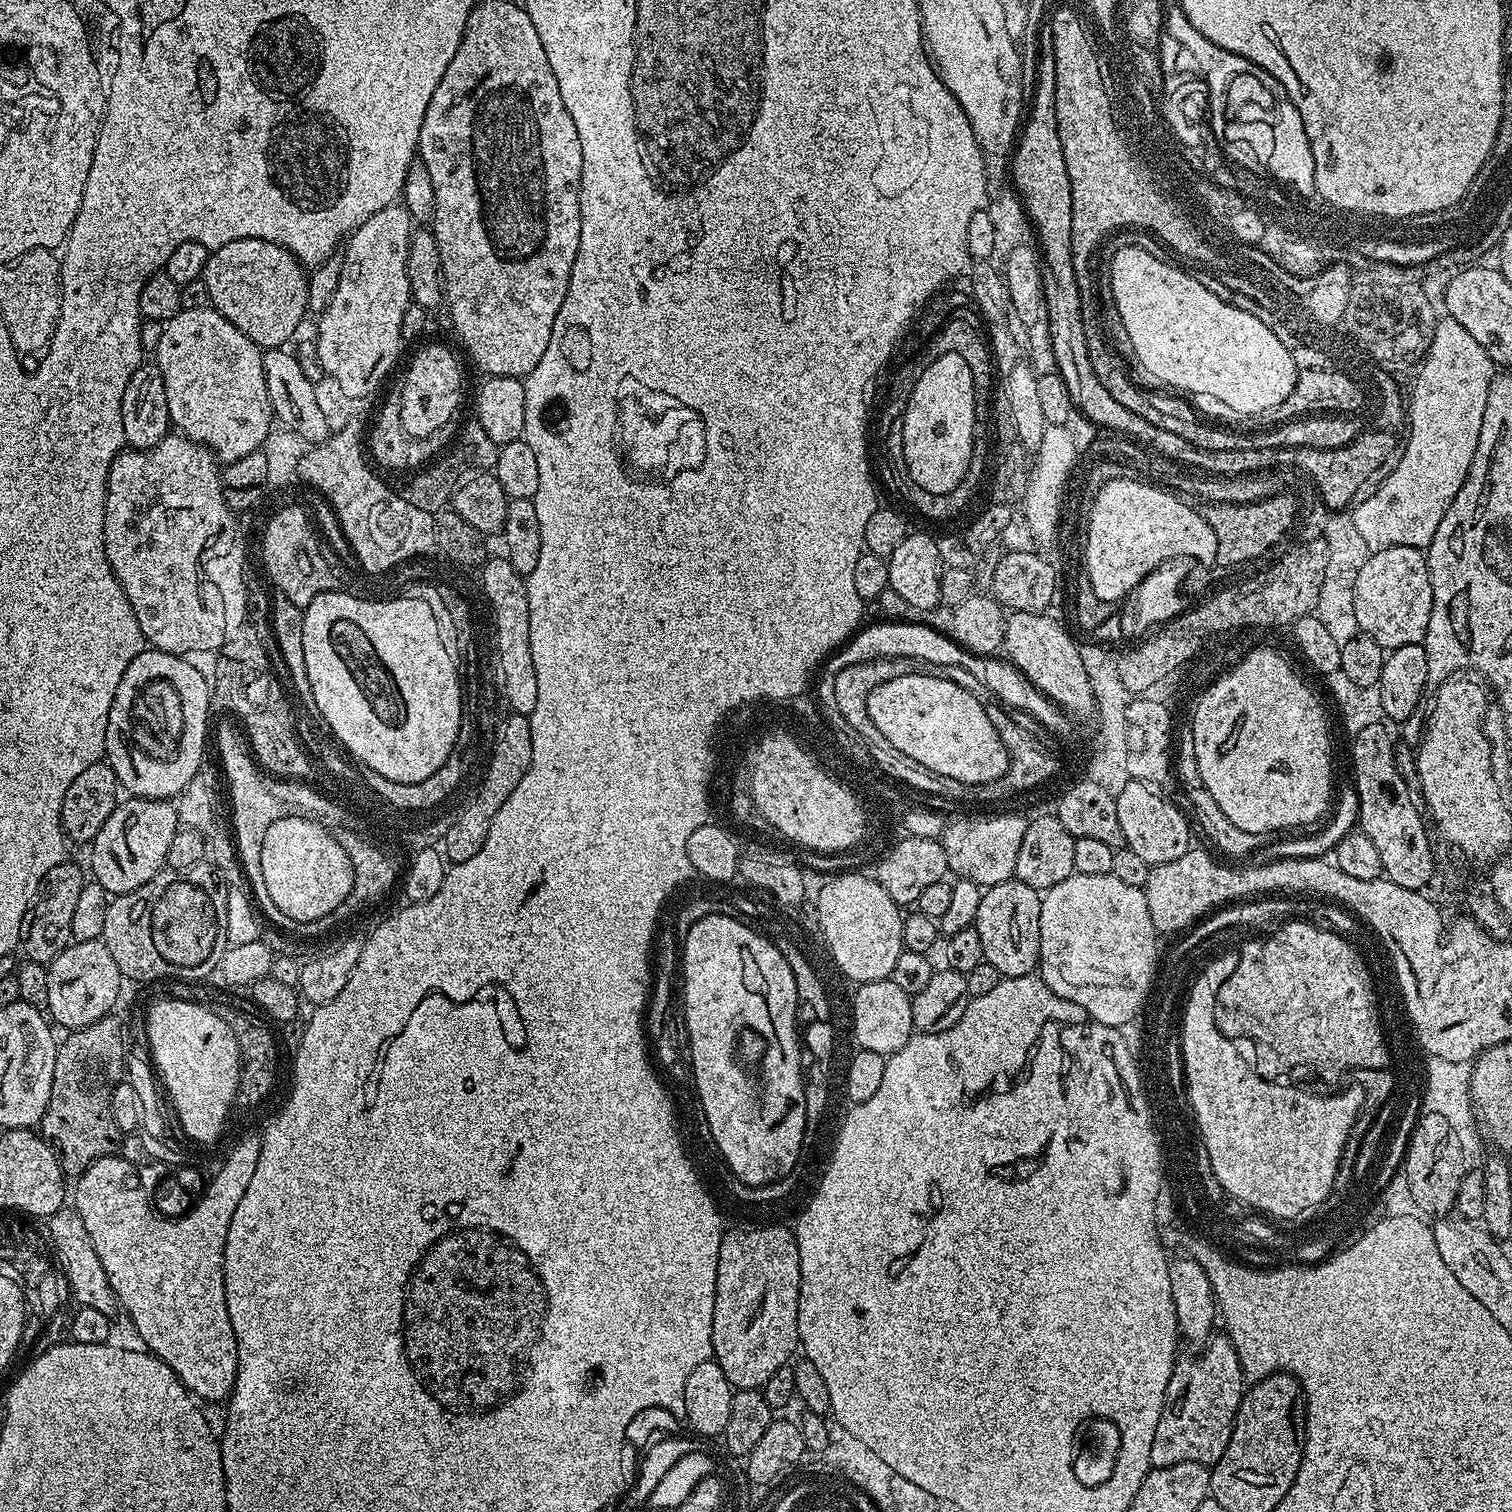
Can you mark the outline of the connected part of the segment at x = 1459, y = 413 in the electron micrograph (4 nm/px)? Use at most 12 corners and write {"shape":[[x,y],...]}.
{"shape":[[1451,318],[1407,459],[1359,501],[1361,545],[1427,549],[1466,482],[1494,365]]}

